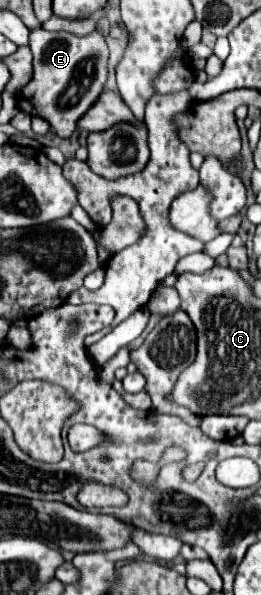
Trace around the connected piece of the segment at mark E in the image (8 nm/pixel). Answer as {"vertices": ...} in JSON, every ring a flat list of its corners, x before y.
{"vertices":[[94,29,86,37,72,35,68,31,44,31,30,33,30,49,34,55,34,77,16,95,20,111,46,119,58,133,58,137,72,137,76,123,88,113,88,109,100,99,100,93,108,83,108,45,106,35]]}

